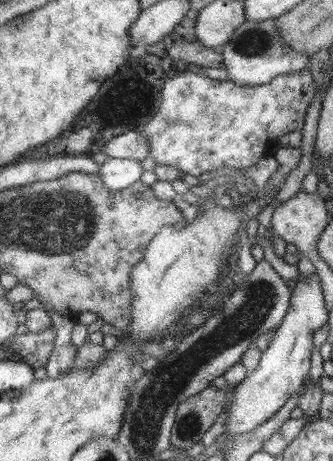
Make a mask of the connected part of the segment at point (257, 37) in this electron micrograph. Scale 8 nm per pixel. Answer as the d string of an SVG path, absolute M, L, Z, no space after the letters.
M268 18L260 22L245 20L234 31L229 42L225 43L221 50L222 60L224 60L224 70L230 82L240 84L240 86L260 86L268 84L277 76L309 68L309 59L306 58L306 54L294 52L292 48L280 42L280 32L274 24L274 19L276 18Z

